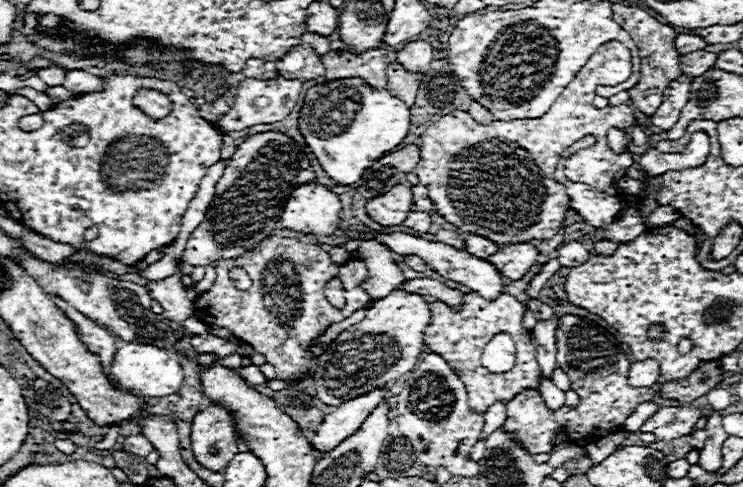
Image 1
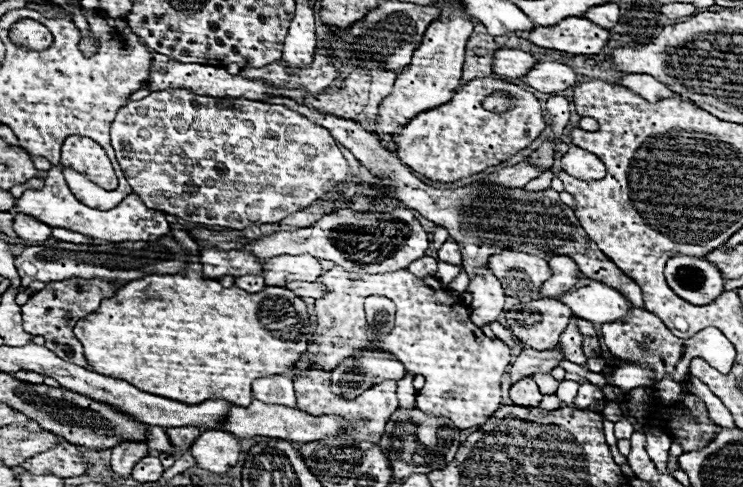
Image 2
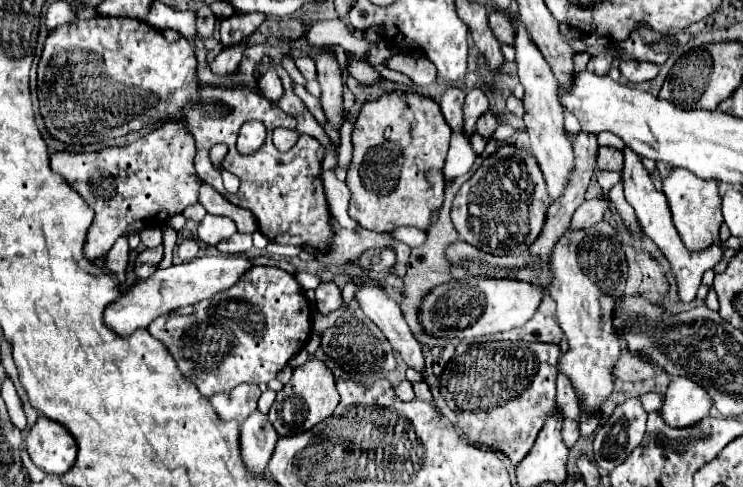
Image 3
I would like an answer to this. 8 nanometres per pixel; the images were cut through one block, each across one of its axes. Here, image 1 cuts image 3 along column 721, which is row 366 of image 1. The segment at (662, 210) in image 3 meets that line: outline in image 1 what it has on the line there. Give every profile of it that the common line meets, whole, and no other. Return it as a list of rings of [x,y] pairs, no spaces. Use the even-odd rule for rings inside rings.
[[[254,364],[242,366],[242,368],[240,368],[240,374],[242,374],[250,384],[254,384],[254,386],[266,382],[266,376],[260,372],[260,366],[254,366]]]

